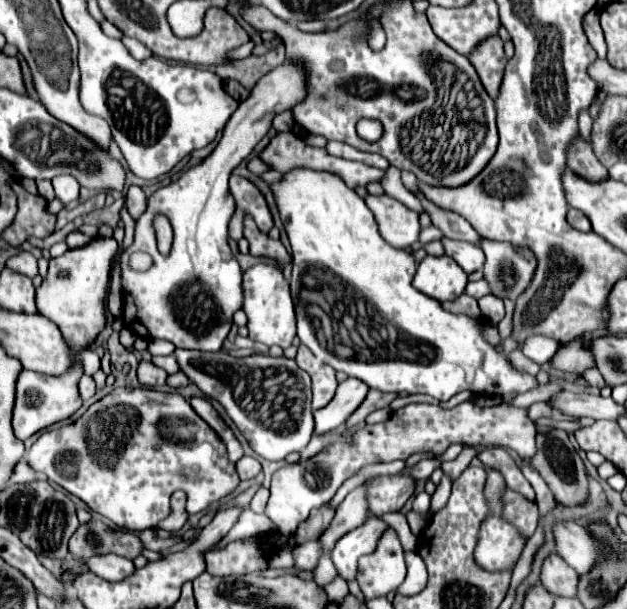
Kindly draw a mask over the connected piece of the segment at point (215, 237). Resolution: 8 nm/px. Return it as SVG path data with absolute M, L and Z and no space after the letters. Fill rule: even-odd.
M285 59L279 67L263 75L257 85L251 89L249 97L239 103L237 111L231 115L229 123L223 129L223 137L217 143L215 151L203 159L199 165L185 171L179 179L175 179L171 185L157 189L149 197L147 211L137 219L135 223L135 241L133 245L123 253L121 267L123 267L123 293L125 293L125 309L123 309L123 325L133 329L143 339L167 339L175 347L181 349L195 349L195 351L219 351L231 325L233 325L233 313L241 309L243 305L243 289L241 289L241 269L239 263L233 259L231 249L227 245L227 225L235 211L235 201L229 191L229 177L231 171L253 151L253 147L267 135L271 129L271 121L277 113L283 113L293 107L293 103L299 103L305 99L305 67L301 63L289 63ZM155 215L165 215L175 231L173 249L169 257L163 257L157 251L157 239L153 229ZM135 251L145 251L151 255L153 265L147 271L135 271L129 267L129 257Z

